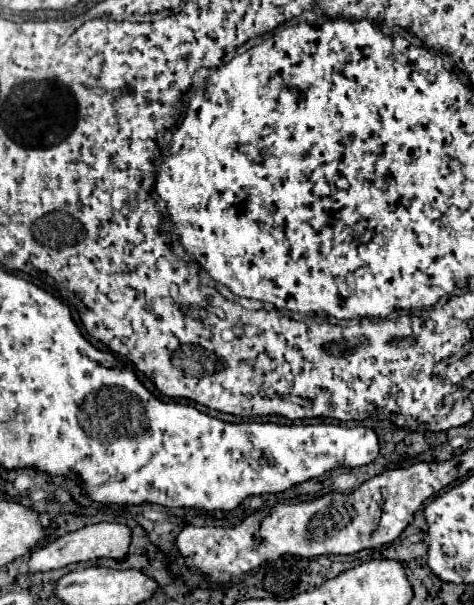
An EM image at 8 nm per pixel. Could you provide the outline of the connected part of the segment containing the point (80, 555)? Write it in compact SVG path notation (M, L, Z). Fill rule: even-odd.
M96 523L96 525L86 525L74 533L66 533L54 541L50 541L48 545L36 549L28 561L30 571L52 571L52 569L60 569L72 563L80 563L80 561L94 561L100 557L110 557L110 559L124 559L128 553L132 541L132 529L124 523Z

